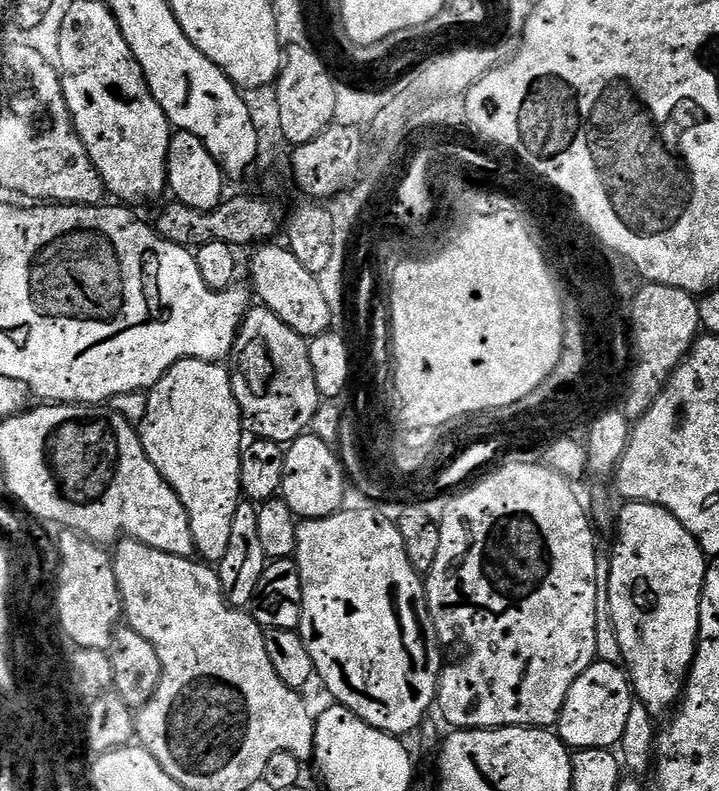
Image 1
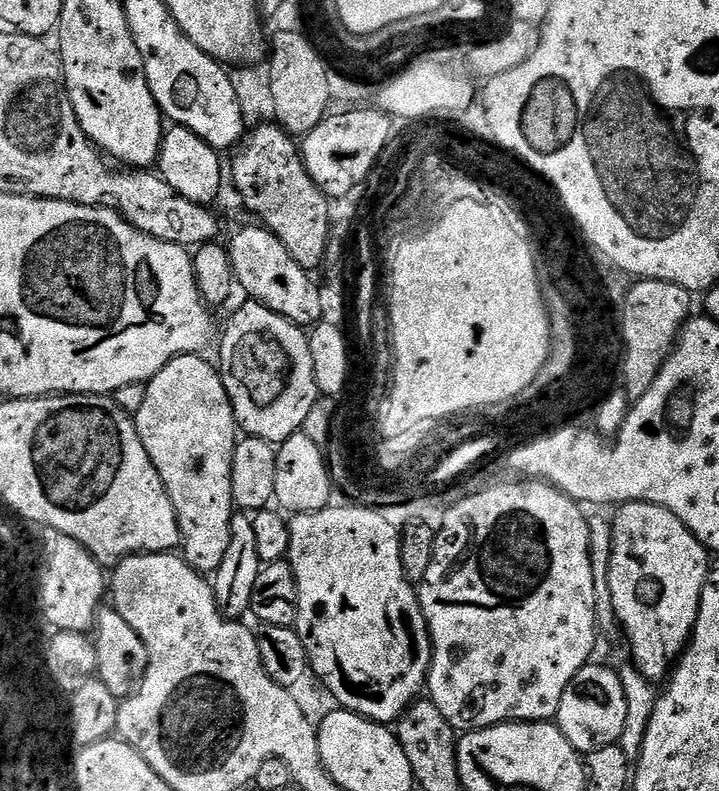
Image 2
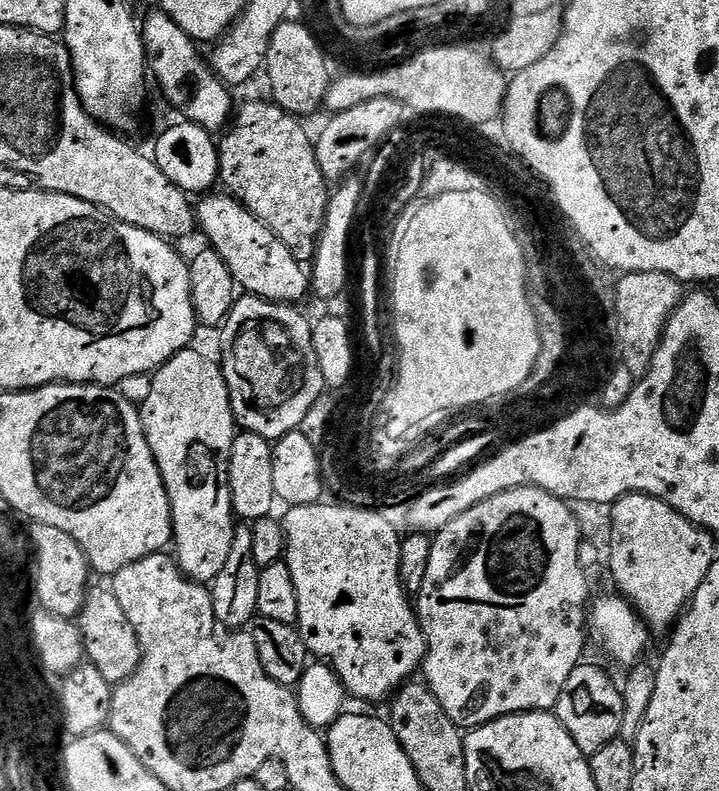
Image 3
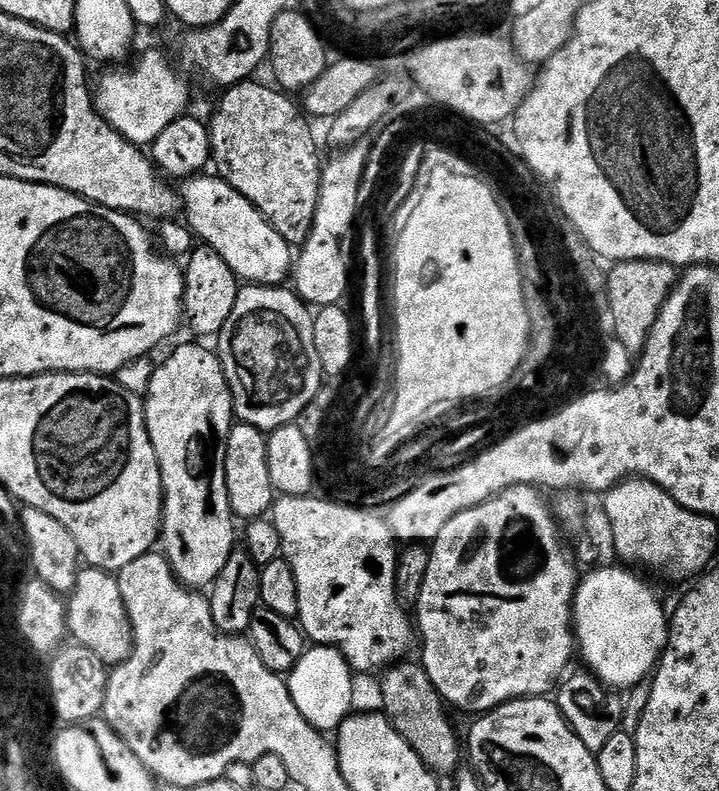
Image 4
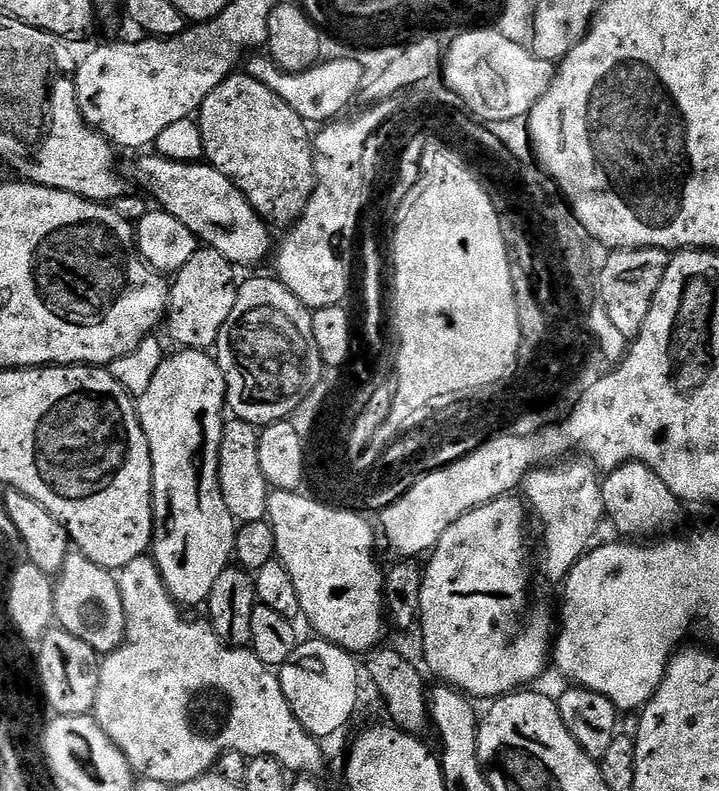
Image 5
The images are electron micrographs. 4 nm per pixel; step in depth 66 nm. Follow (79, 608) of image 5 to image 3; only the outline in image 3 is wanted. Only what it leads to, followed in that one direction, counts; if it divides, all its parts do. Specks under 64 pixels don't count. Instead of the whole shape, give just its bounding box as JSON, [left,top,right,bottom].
[78,587,144,686]

